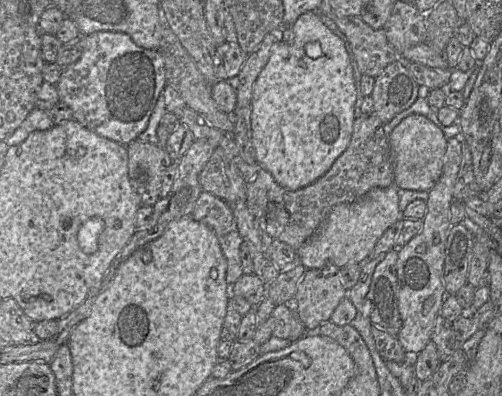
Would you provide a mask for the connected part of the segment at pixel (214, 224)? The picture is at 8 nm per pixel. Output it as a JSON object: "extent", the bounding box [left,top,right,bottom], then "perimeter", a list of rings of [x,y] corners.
{"extent":[190,191,244,285],"perimeter":[[[202,191],[190,216],[193,220],[208,226],[216,234],[227,260],[226,282],[234,285],[244,274],[240,259],[243,239],[231,207],[224,200]]]}

